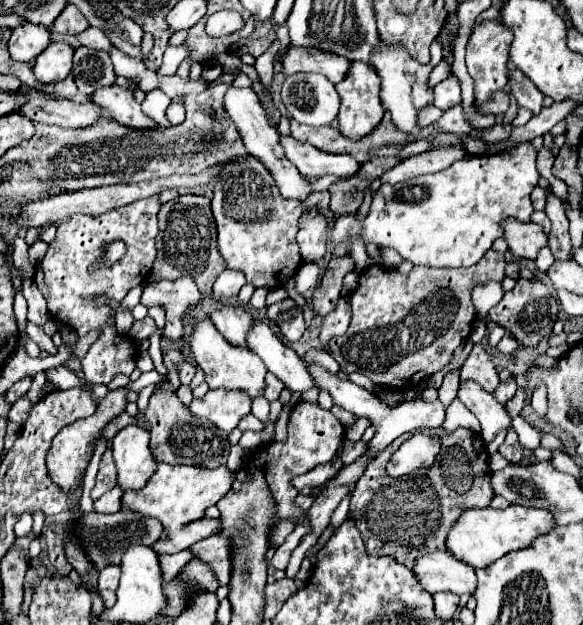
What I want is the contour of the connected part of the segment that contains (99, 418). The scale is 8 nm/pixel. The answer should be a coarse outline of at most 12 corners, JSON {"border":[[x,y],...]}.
{"border":[[127,389],[109,391],[91,417],[63,427],[47,455],[51,481],[83,483],[103,427],[125,411]]}

